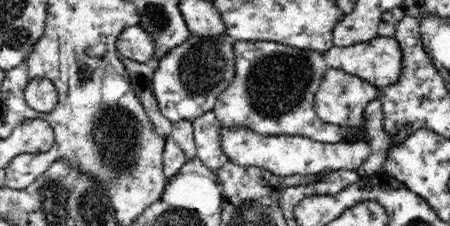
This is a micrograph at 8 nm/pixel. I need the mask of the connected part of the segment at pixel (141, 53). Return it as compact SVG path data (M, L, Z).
M138 23L125 27L116 42L120 57L137 63L150 64L153 62L154 45L148 31Z

